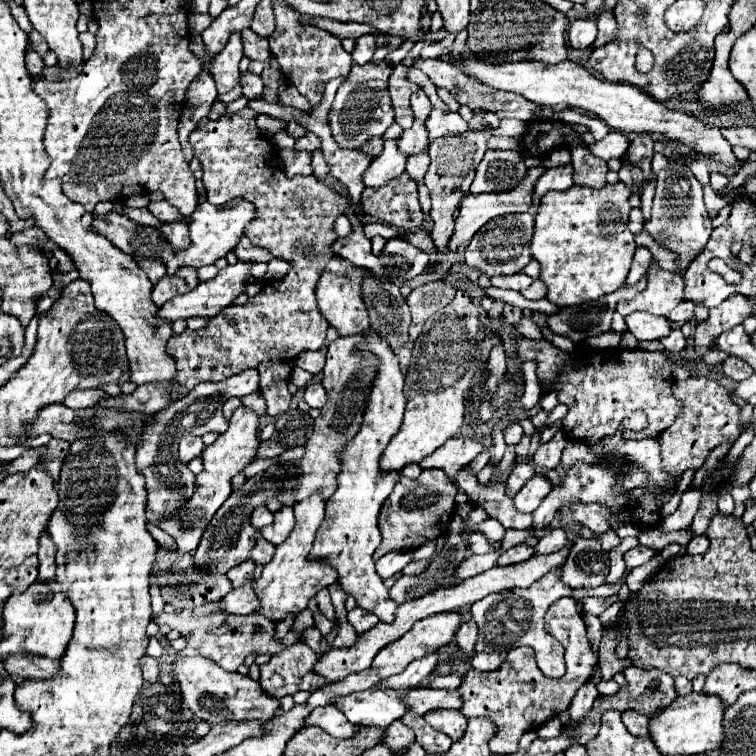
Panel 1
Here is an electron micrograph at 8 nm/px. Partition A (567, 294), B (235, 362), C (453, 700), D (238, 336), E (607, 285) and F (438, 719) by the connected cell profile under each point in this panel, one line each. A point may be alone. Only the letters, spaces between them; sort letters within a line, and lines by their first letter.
A E
B D
C
F

